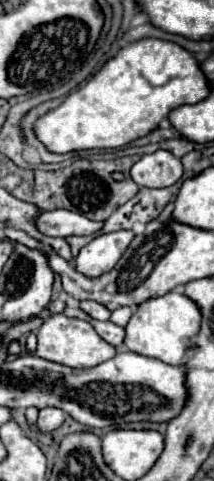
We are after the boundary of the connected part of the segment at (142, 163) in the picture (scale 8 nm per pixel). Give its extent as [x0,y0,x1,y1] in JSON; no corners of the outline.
[131,149,183,189]

